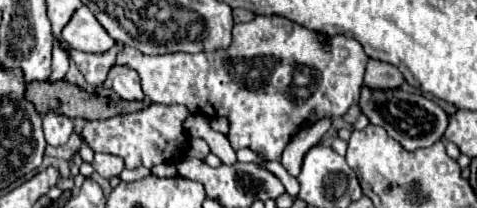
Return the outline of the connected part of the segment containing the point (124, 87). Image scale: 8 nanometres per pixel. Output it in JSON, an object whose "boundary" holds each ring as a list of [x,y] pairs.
{"boundary":[[[115,65],[109,71],[107,81],[103,83],[103,87],[109,87],[115,91],[115,95],[119,95],[125,101],[143,101],[145,95],[141,91],[141,81],[137,71],[129,69],[129,67],[119,67]]]}

